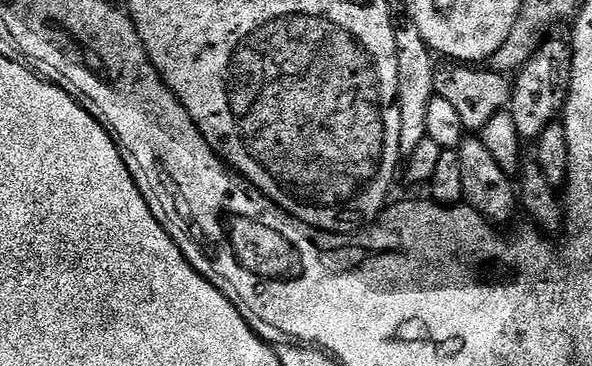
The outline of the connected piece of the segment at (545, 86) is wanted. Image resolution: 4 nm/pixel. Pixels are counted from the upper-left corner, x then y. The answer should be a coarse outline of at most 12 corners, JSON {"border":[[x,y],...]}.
{"border":[[545,38],[515,72],[510,112],[521,140],[561,118],[572,44]]}

